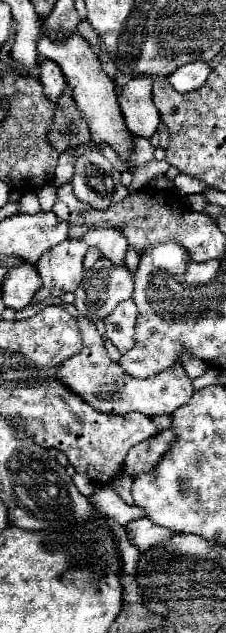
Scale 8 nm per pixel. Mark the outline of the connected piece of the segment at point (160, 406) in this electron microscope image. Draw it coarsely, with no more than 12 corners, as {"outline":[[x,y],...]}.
{"outline":[[89,319],[57,377],[101,413],[171,415],[191,399],[181,365],[149,379],[109,359]]}

